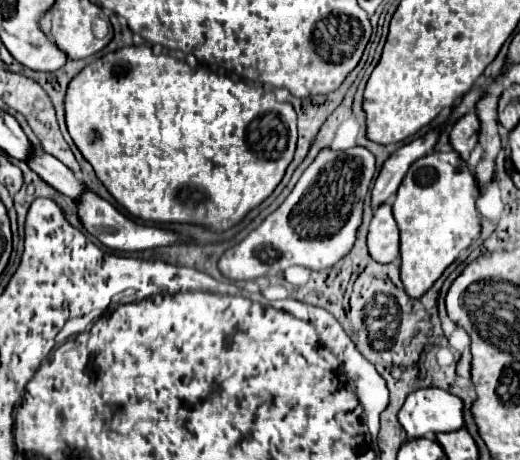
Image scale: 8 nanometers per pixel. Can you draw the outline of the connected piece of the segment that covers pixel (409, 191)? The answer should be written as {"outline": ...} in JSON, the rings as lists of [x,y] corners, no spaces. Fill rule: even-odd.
{"outline":[[[434,151],[410,165],[392,213],[400,229],[400,279],[410,299],[420,299],[444,273],[444,269],[480,235],[476,179],[454,151]]]}

